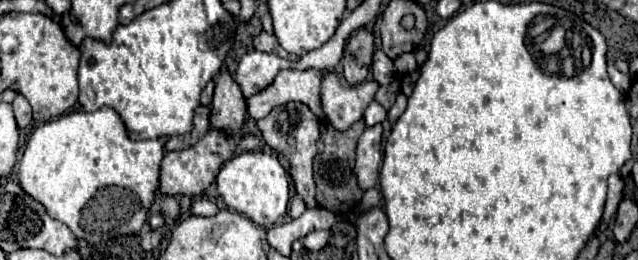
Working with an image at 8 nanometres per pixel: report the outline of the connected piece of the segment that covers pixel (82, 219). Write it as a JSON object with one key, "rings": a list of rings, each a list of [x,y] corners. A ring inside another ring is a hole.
{"rings":[[[104,106],[96,112],[68,112],[54,118],[52,122],[38,126],[30,136],[20,160],[18,180],[22,190],[38,200],[52,218],[66,224],[78,240],[96,244],[140,232],[140,228],[148,220],[148,210],[158,190],[162,158],[164,146],[160,140],[130,140],[122,118],[112,108]]]}

